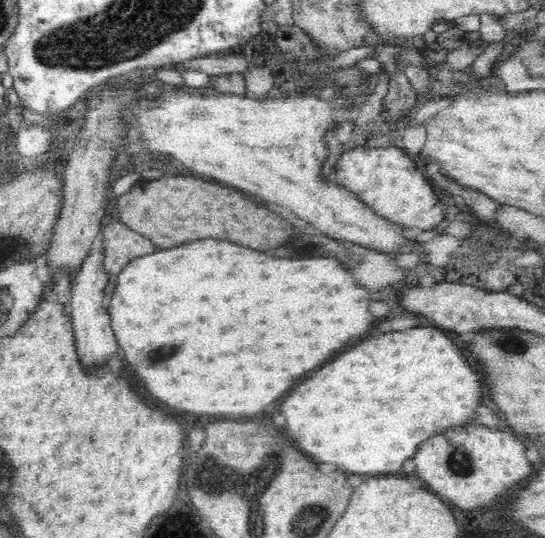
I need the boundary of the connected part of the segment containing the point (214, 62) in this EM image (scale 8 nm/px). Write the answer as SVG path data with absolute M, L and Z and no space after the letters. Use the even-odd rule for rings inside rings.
M227 53L206 57L196 57L182 61L182 63L170 63L166 69L202 71L209 76L228 75L228 73L243 73L248 69L246 56L230 56Z

